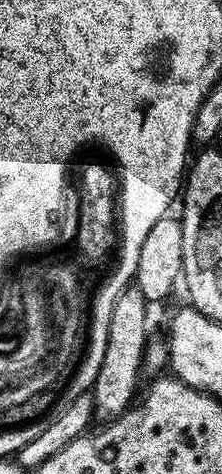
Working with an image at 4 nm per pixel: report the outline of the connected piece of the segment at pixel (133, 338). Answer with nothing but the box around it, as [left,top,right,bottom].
[90,287,150,419]

